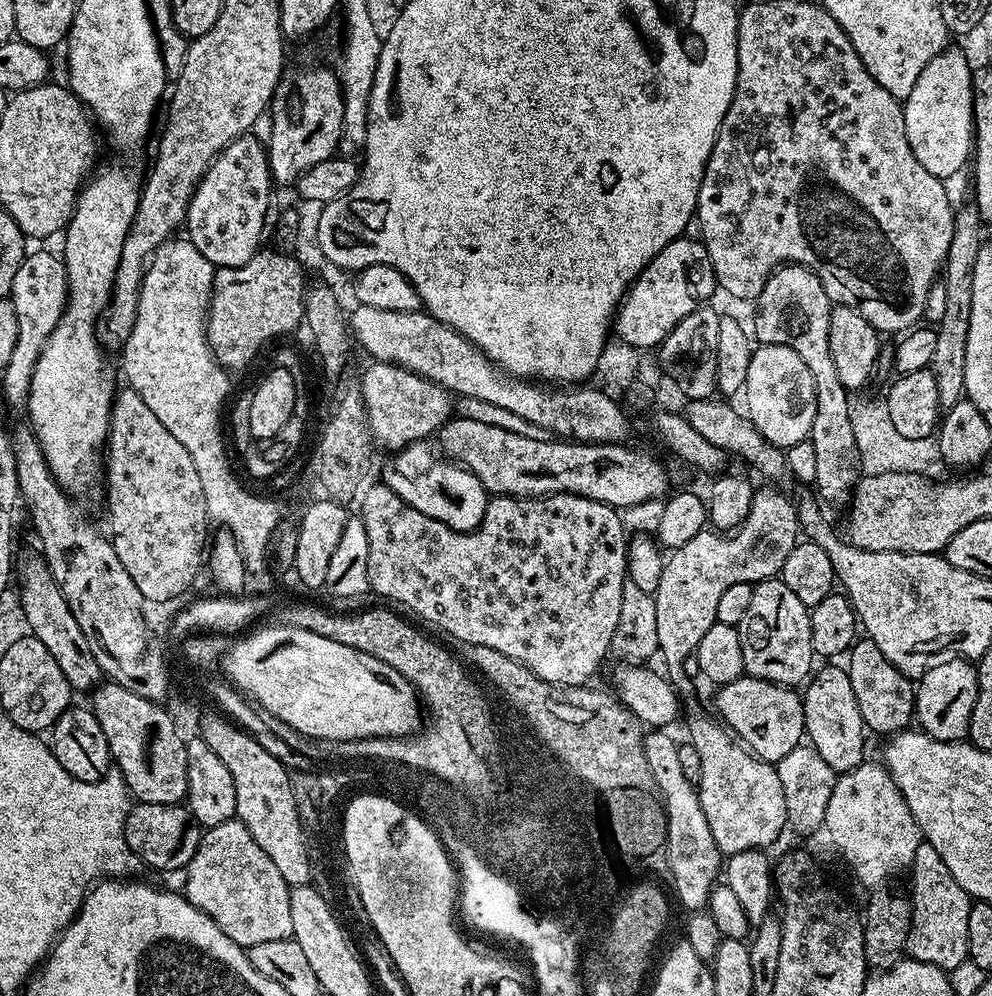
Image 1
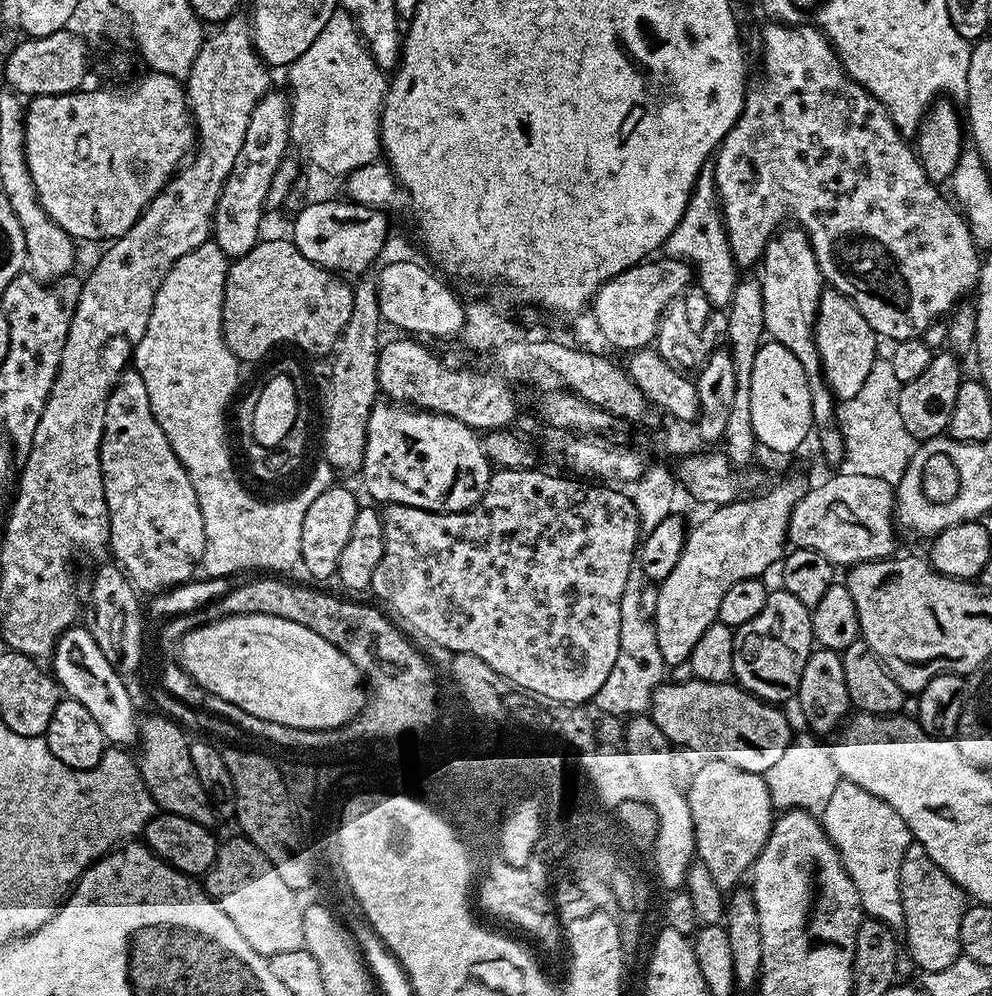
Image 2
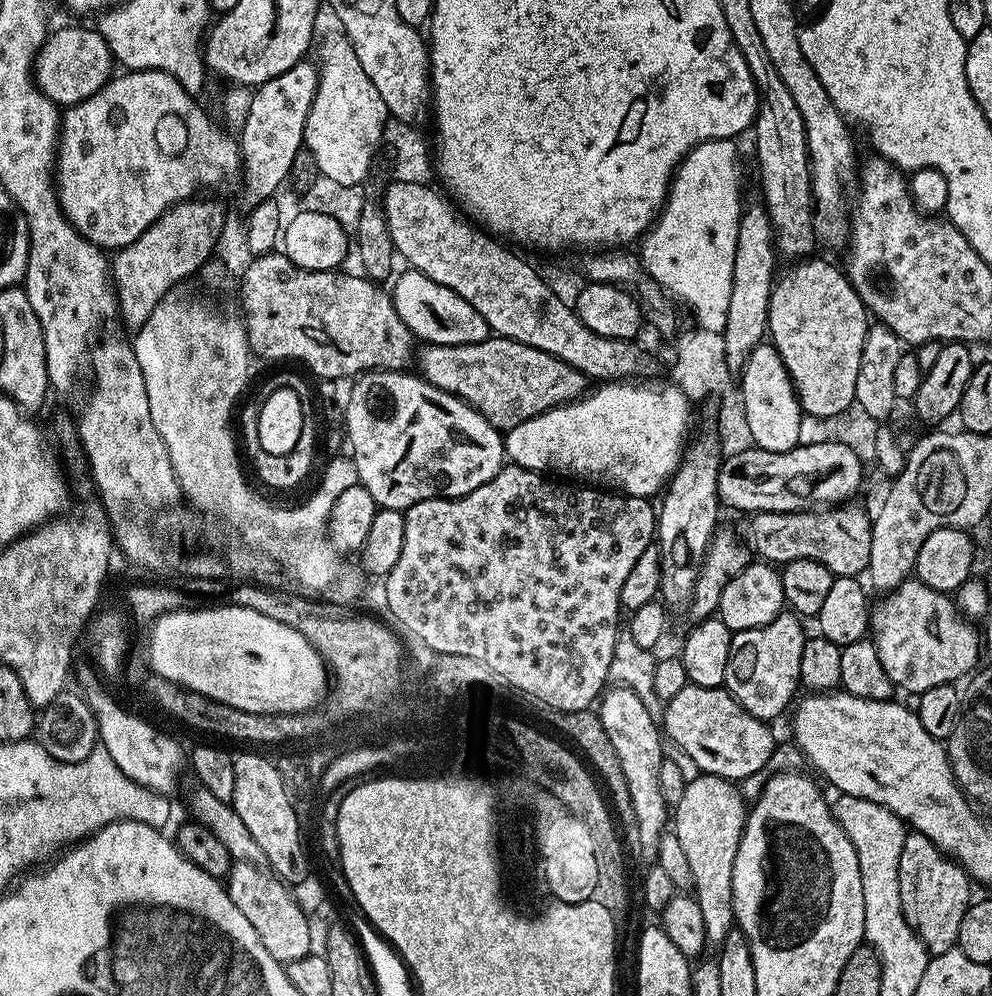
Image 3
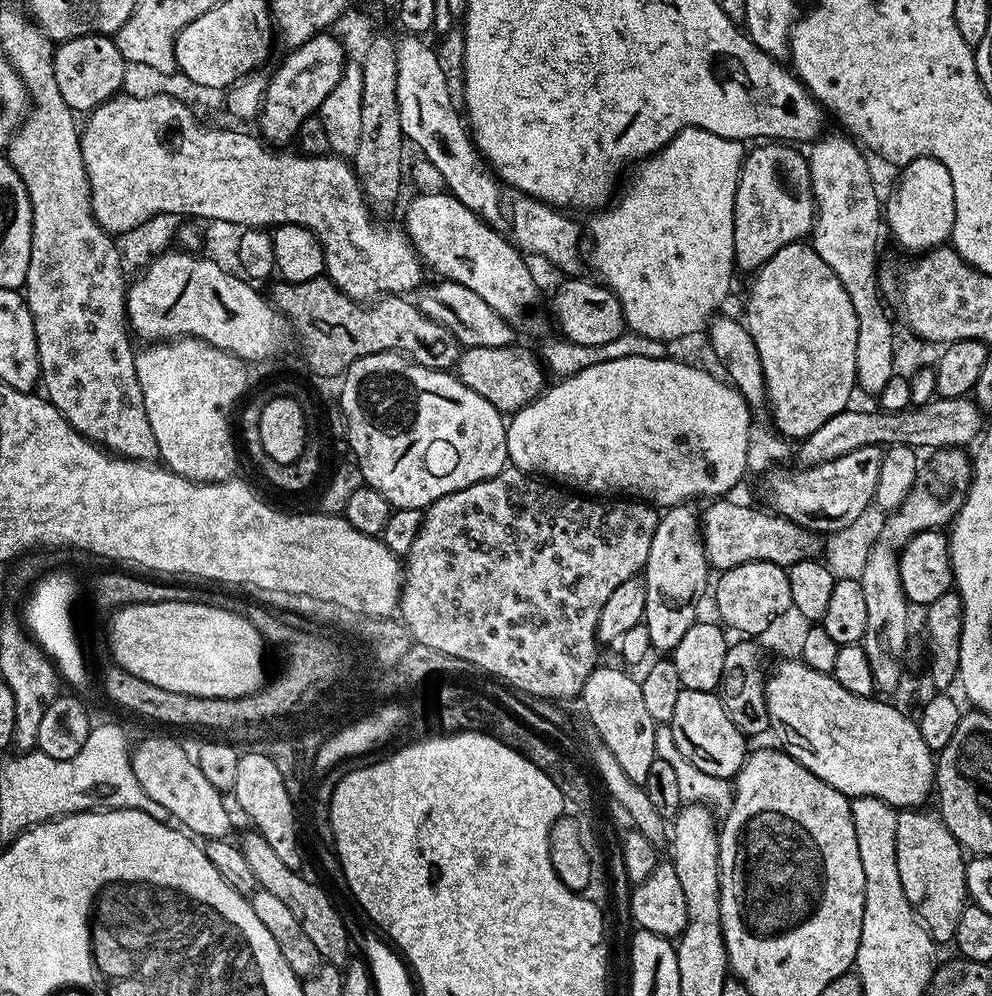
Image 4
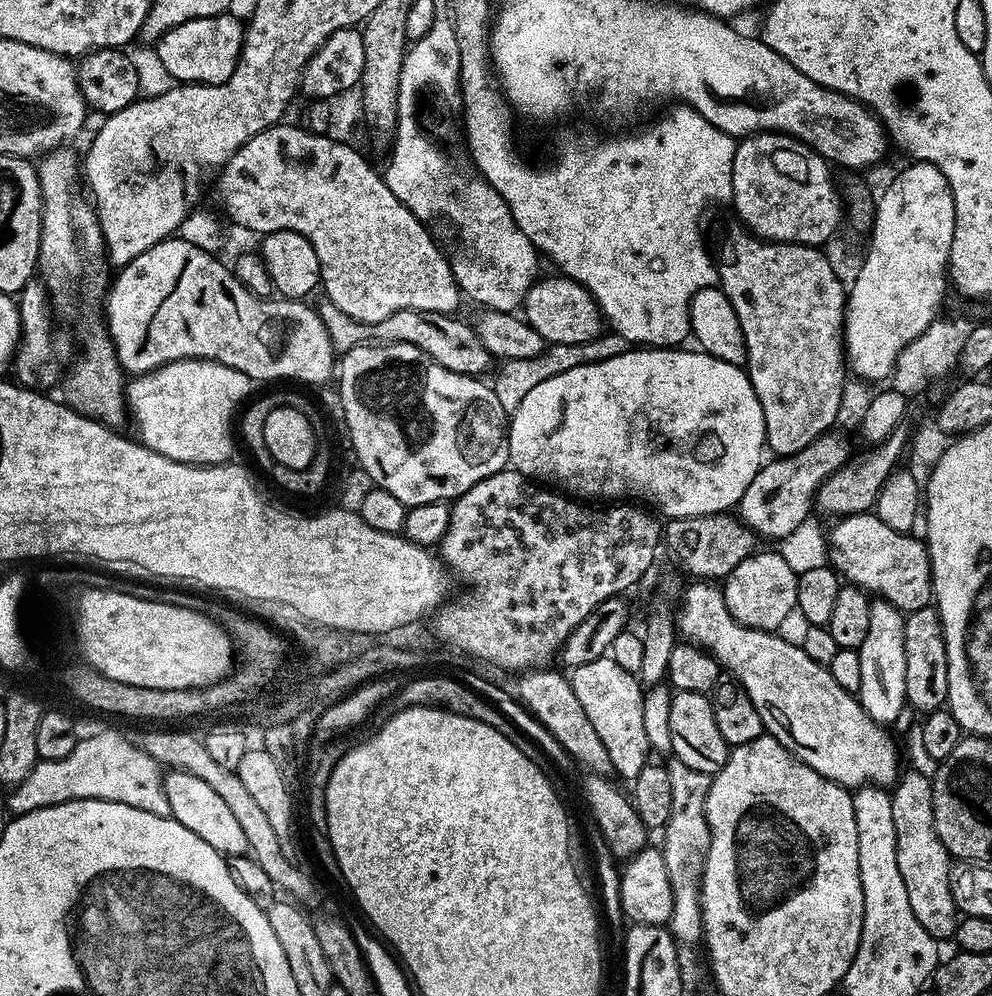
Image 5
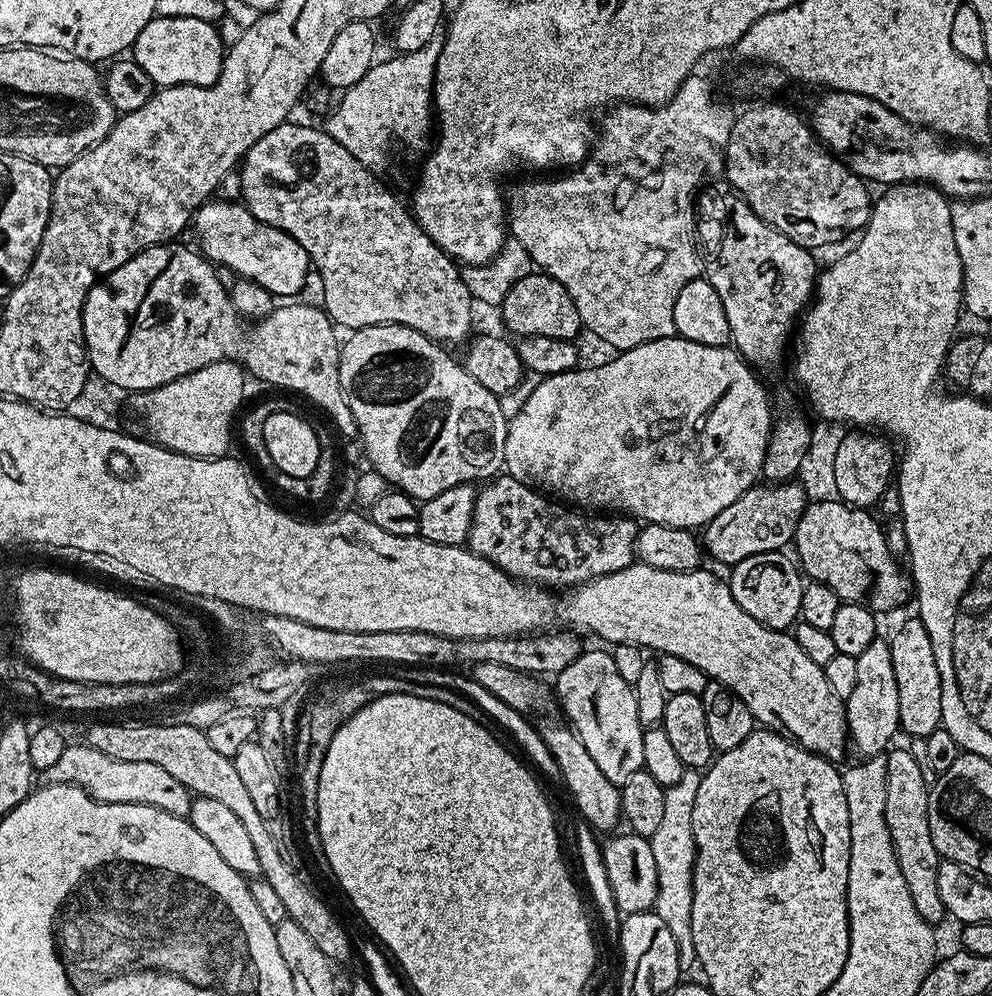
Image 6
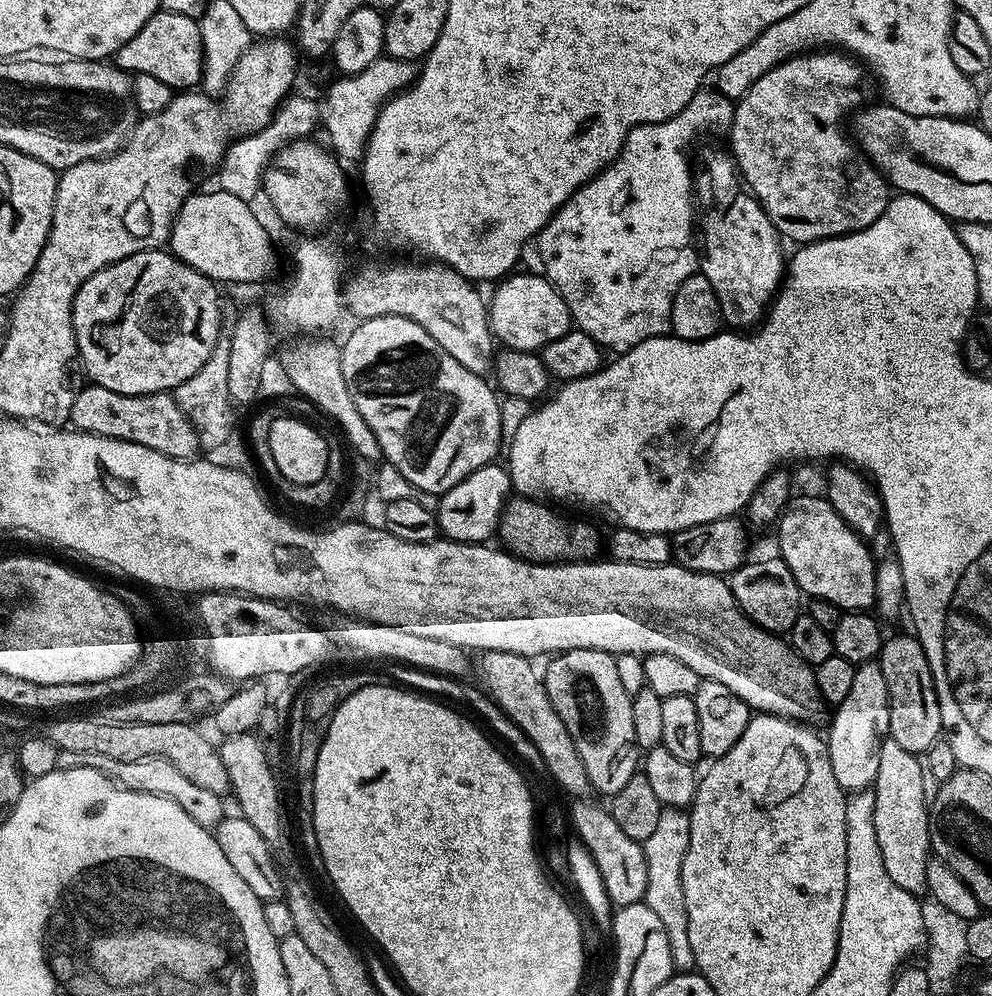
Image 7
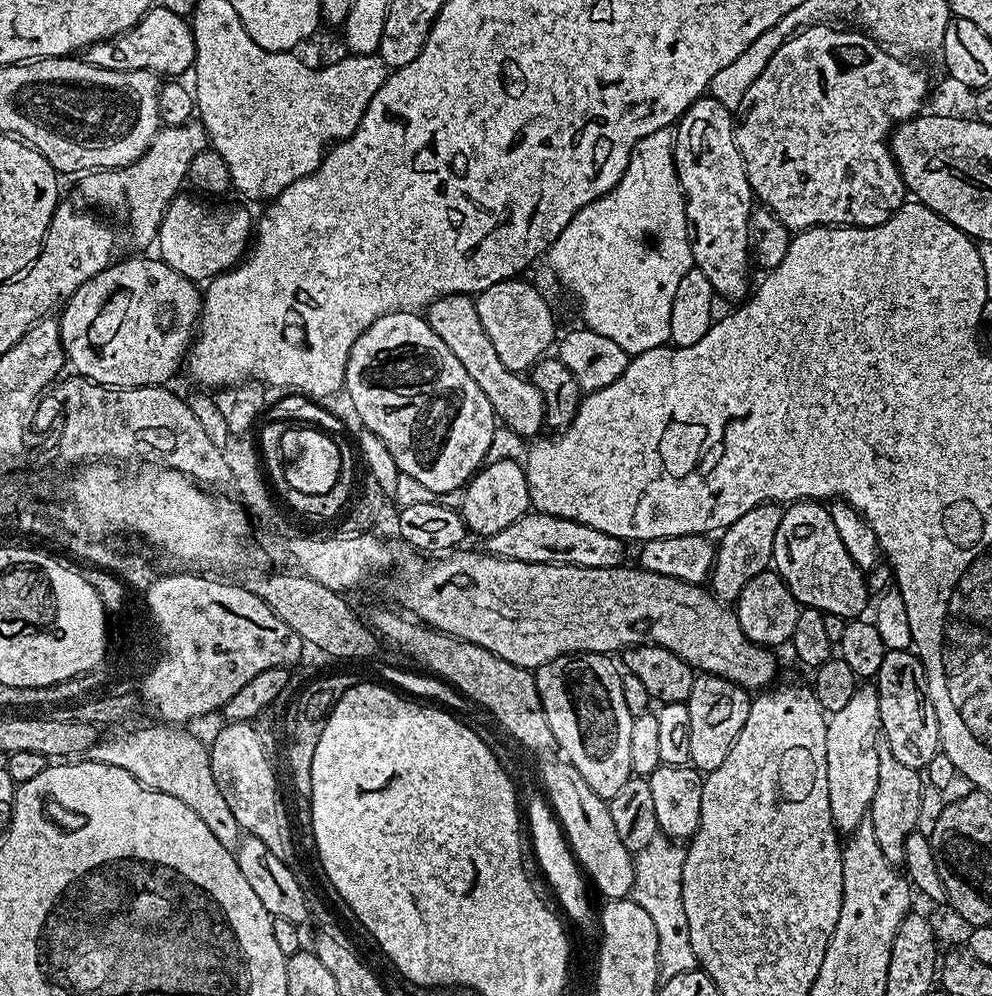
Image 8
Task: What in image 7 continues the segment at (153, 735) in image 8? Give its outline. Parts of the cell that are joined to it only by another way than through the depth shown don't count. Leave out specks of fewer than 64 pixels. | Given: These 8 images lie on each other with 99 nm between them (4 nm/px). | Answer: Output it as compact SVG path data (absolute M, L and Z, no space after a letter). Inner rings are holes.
M66 752L61 755L59 767L93 768L95 772L101 772L103 776L109 776L122 788L154 794L162 798L170 798L178 806L182 806L182 810L186 810L186 814L190 814L190 818L194 818L194 822L198 822L198 826L209 830L215 829L216 825L226 815L225 801L222 797L214 794L214 790L206 790L205 787L190 782L190 778L186 778L186 774L182 774L182 770L178 770L178 766L174 766L174 762L170 762L161 756L142 758L138 762L114 762L114 758L106 758L102 754Z

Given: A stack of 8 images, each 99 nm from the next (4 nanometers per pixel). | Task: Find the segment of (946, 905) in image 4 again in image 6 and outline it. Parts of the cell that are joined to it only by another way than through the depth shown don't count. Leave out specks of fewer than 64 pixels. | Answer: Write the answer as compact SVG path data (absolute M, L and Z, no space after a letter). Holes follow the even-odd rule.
M893 747L887 753L886 762L886 826L890 830L890 838L894 842L894 850L898 858L898 866L902 870L902 878L906 878L906 886L910 889L910 898L914 902L914 910L922 914L926 923L936 926L946 913L942 906L942 898L938 895L938 866L942 857L934 850L934 838L930 838L930 822L928 821L928 785L922 778L922 768L907 747Z

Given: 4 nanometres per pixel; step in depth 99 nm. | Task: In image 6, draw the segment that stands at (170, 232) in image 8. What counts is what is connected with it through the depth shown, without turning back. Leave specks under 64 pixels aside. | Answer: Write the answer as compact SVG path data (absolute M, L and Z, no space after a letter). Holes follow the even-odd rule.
M227 198L216 199L209 199L207 204L196 211L194 217L196 236L200 239L198 248L204 259L211 260L213 265L219 266L221 269L229 268L230 271L236 272L232 274L235 274L239 279L253 280L272 296L277 298L299 297L296 295L303 290L304 283L308 280L308 272L310 276L310 261L306 250L302 250L302 246L298 246L298 242L294 242L294 238L290 238L290 234L254 218L254 214L250 214L250 210L245 208L243 203L233 202Z

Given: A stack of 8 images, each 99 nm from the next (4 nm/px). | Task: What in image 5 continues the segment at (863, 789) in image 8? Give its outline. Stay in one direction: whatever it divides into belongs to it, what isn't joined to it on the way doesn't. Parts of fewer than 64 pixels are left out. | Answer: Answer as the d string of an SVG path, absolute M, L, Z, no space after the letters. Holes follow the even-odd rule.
M882 598L872 600L870 606L870 627L862 646L858 649L862 662L862 686L858 693L860 704L874 718L874 722L885 726L906 712L906 634L904 633L905 613L899 612Z

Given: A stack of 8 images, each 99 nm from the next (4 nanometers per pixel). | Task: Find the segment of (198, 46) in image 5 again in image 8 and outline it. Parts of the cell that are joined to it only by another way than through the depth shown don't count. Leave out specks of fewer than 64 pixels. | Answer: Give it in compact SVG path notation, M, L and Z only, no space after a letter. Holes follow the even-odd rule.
M153 6L130 31L123 32L113 40L103 40L83 49L82 58L88 64L98 66L102 70L146 70L156 73L161 78L180 78L187 68L189 71L196 63L192 26L185 17L162 6Z

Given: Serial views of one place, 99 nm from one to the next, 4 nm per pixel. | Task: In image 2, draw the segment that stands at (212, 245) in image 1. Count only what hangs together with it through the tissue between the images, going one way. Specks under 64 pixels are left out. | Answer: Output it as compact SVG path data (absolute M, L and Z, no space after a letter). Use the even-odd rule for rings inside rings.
M269 90L258 106L254 106L242 150L238 150L238 158L234 158L234 170L230 170L230 178L226 178L222 186L216 212L212 215L211 239L230 258L245 256L261 239L260 219L266 215L266 194L270 190L270 182L274 182L278 166L289 155L289 97L276 91Z

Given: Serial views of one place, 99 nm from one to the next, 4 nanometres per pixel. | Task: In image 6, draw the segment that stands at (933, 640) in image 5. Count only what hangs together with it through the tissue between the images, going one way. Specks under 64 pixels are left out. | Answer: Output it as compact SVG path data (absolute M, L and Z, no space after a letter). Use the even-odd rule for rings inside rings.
M919 618L904 620L890 636L890 658L894 661L894 678L898 678L898 718L900 732L905 737L925 737L935 728L941 727L942 718L942 674L938 672L938 661L934 659L934 646L926 626Z

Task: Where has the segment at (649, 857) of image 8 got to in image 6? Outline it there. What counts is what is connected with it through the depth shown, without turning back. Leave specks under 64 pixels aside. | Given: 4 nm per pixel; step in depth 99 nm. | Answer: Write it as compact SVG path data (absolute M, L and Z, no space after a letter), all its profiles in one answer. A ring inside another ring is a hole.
M686 770L679 782L664 789L666 803L663 817L650 837L654 850L654 866L658 866L658 898L655 911L662 922L674 934L674 942L678 946L678 958L681 969L688 970L696 964L694 950L694 934L690 930L690 910L694 906L692 893L692 867L696 865L696 843L694 842L694 798L698 794L701 773Z

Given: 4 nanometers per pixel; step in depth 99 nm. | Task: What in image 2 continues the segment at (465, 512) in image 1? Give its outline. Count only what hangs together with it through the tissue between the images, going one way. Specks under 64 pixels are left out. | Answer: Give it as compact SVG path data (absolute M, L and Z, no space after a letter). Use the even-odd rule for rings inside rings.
M378 402L372 407L370 422L366 426L362 477L365 490L374 499L380 500L381 505L401 504L431 512L467 512L484 497L493 471L477 429L449 416L417 410L411 406Z

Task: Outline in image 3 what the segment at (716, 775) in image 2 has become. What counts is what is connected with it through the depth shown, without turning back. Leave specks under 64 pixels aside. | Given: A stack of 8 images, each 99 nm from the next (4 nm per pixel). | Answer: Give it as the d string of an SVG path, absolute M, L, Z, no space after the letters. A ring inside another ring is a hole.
M701 774L688 781L682 794L682 802L674 806L674 831L692 875L691 891L696 897L698 910L702 912L702 922L706 926L707 943L713 946L723 944L726 934L734 926L732 918L732 879L734 878L734 854L742 838L746 800L740 795L740 789L733 781L724 780L721 776Z

